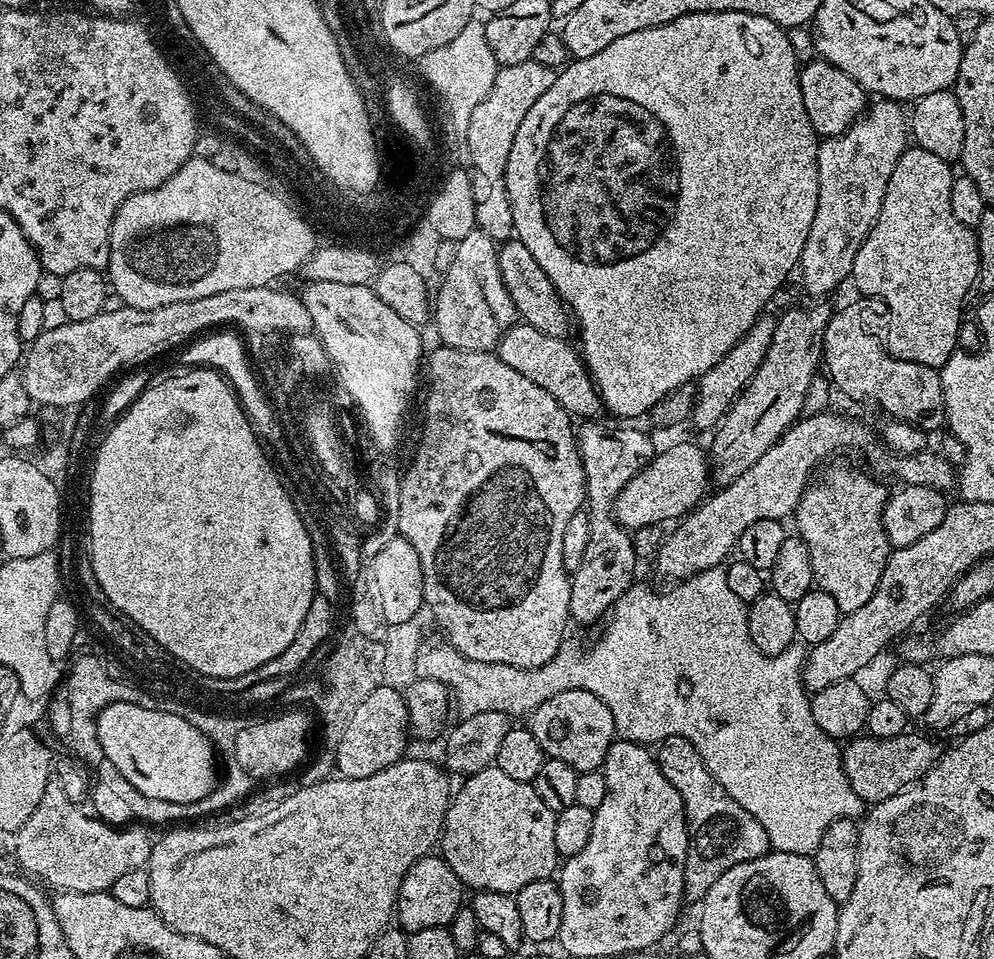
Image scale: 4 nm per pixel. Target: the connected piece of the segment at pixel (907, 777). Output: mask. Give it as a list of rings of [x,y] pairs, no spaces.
[[[915,730],[886,739],[876,739],[862,734],[853,737],[843,748],[845,750],[840,757],[840,763],[851,789],[869,805],[885,801],[886,798],[893,797],[894,794],[904,791],[919,781],[942,755],[942,748],[928,737],[916,733]]]

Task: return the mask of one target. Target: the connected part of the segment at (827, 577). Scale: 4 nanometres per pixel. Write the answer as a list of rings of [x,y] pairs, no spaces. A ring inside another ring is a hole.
[[[832,468],[825,474],[824,480],[817,479],[804,489],[794,513],[795,531],[806,542],[810,550],[810,566],[814,566],[814,584],[821,588],[834,602],[838,602],[841,614],[847,614],[866,606],[878,590],[882,570],[886,570],[890,545],[882,522],[884,507],[890,495],[876,480],[871,480],[864,472],[851,472],[848,468]]]

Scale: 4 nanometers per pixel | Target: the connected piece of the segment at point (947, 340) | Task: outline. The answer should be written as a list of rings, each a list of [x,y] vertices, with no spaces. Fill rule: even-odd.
[[[915,146],[905,148],[898,158],[898,166],[894,166],[894,174],[890,174],[882,210],[854,258],[850,277],[851,283],[856,283],[860,291],[857,293],[868,298],[881,296],[884,299],[888,307],[887,351],[898,360],[918,362],[937,370],[943,368],[952,353],[957,351],[959,344],[956,343],[960,336],[962,340],[960,315],[964,312],[964,299],[968,291],[973,291],[978,274],[976,233],[962,226],[962,222],[954,218],[954,210],[950,210],[950,190],[954,179],[952,168],[949,161],[930,154],[930,150]]]

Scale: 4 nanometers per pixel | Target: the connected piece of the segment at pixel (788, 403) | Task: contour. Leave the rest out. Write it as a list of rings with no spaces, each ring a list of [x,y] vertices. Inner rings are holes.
[[[808,302],[805,308],[792,308],[789,312],[779,313],[776,329],[774,330],[774,342],[770,342],[770,350],[766,350],[766,358],[762,366],[754,374],[754,378],[746,385],[744,391],[736,397],[736,401],[728,407],[728,412],[723,420],[716,425],[712,436],[712,452],[710,448],[710,480],[717,489],[724,488],[730,482],[742,478],[770,446],[774,446],[782,438],[786,429],[795,424],[804,412],[804,399],[806,390],[821,371],[824,359],[824,331],[831,316],[831,307],[824,305],[824,302]]]

